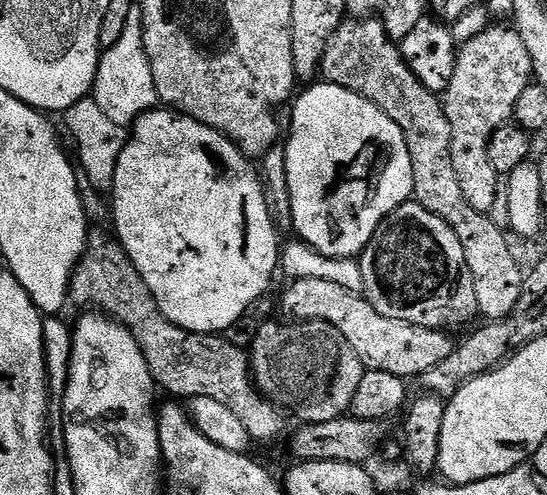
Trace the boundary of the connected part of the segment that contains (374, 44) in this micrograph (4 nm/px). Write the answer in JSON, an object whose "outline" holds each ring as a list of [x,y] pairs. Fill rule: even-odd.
{"outline":[[[375,18],[345,19],[328,42],[319,75],[327,83],[342,86],[374,102],[378,110],[398,122],[410,150],[415,203],[426,206],[426,210],[442,218],[452,227],[458,242],[462,242],[468,273],[472,275],[474,294],[478,294],[480,316],[488,322],[508,319],[522,298],[525,269],[520,269],[515,254],[508,249],[505,229],[500,229],[491,220],[491,215],[474,210],[466,194],[462,194],[462,186],[458,186],[458,174],[454,174],[450,122],[444,113],[441,97],[422,86],[400,53],[399,43],[389,38],[384,23]]]}

